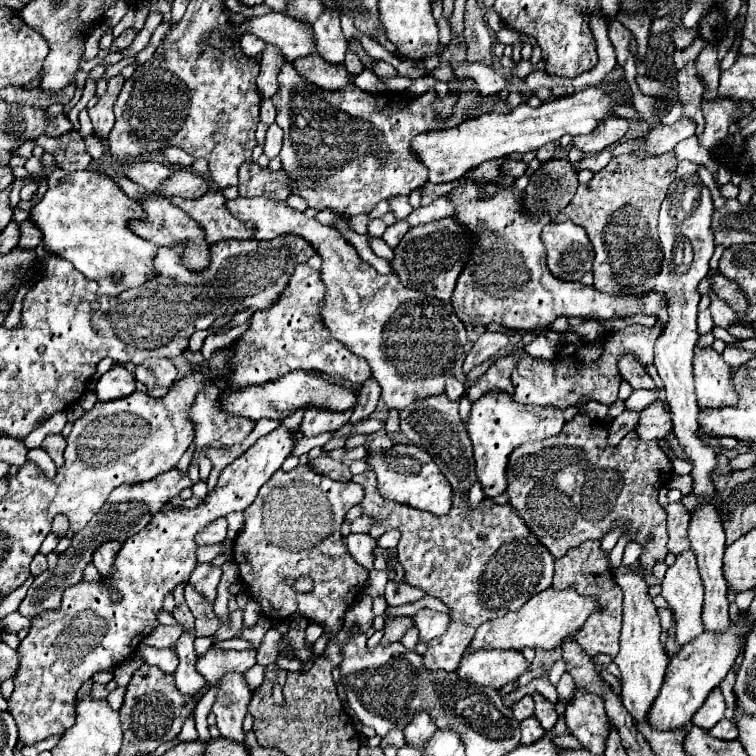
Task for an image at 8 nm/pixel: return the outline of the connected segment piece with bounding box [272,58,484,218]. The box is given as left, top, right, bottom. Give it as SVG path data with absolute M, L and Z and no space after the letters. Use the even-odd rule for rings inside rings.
M284 58L280 66L278 84L280 88L276 96L272 96L272 102L278 112L276 124L284 130L280 158L282 168L292 180L292 190L302 196L310 208L332 210L344 218L368 214L380 200L398 194L408 196L412 190L422 188L428 180L428 170L410 152L410 140L420 132L460 124L468 106L484 106L482 94L463 92L461 84L451 80L447 84L460 98L454 116L446 122L438 122L432 110L432 102L436 100L434 92L406 100L390 94L386 100L384 94L368 94L354 84L336 92L322 90L316 88L316 84L308 84L288 58ZM316 90L322 94L302 94Z

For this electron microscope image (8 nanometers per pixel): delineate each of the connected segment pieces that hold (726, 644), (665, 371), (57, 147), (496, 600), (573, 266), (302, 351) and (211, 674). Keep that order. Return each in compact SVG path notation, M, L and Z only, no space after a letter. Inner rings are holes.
M740 610L738 620L730 622L726 632L716 634L706 630L700 636L696 636L696 640L690 640L688 644L684 644L676 656L672 656L662 690L656 702L652 704L652 712L648 716L654 728L672 730L672 728L686 726L688 720L694 716L694 712L704 704L710 690L716 688L726 678L728 670L732 668L736 656L744 646L744 636L750 632L750 628L746 626L746 616L748 612Z
M694 176L676 178L666 194L666 200L660 208L660 244L664 252L664 264L660 268L660 276L656 276L656 292L664 292L668 296L668 326L656 340L654 348L654 364L658 368L660 378L666 386L666 396L672 412L674 422L674 434L678 442L684 446L686 458L694 464L692 478L694 478L694 494L710 496L714 492L714 486L710 482L710 470L716 466L716 452L698 438L698 422L696 416L700 412L700 406L696 402L694 394L694 378L692 378L692 348L698 342L697 314L700 302L698 284L708 274L708 260L714 254L714 242L712 242L712 198L710 190L702 184L702 180Z
M66 132L64 136L58 138L40 136L36 142L24 142L18 148L18 156L30 158L35 145L42 146L46 152L50 152L60 162L60 168L66 172L86 170L92 162L92 156L88 156L84 140L78 132Z
M372 470L352 476L352 482L364 488L364 498L360 502L362 514L374 520L368 534L380 538L384 532L398 528L400 542L396 550L406 572L406 582L424 590L428 596L442 600L450 610L446 632L430 640L428 650L422 654L424 666L430 668L430 672L452 672L480 624L518 610L534 594L552 586L554 556L528 530L510 504L500 506L484 498L476 508L470 508L468 496L454 492L452 508L446 516L430 514L426 518L426 512L382 498ZM482 510L492 510L492 516Z
M550 222L544 226L540 238L546 246L548 268L556 278L578 282L592 270L594 250L584 228L572 222Z
M298 264L288 288L280 294L280 300L266 310L256 312L250 318L250 328L236 340L236 356L232 358L232 374L224 380L226 388L244 388L250 384L264 384L280 378L292 370L316 370L332 376L342 376L352 382L366 382L372 376L368 362L352 354L344 344L332 338L326 326L320 322L320 302L324 298L324 284L314 268Z
M210 648L196 662L196 670L204 676L206 682L213 687L224 672L246 672L256 664L256 648L248 648L242 652L236 650L214 650Z

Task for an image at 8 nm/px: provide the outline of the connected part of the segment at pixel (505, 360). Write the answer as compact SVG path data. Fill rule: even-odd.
M518 350L518 352L512 354L512 356L502 356L502 358L498 358L498 360L486 370L486 374L482 374L482 376L468 388L468 400L474 402L474 400L478 400L480 396L484 396L484 392L492 392L492 390L512 394L510 372L512 372L512 368L516 366L516 362L518 362L518 358L520 358L522 354L524 354L524 350Z

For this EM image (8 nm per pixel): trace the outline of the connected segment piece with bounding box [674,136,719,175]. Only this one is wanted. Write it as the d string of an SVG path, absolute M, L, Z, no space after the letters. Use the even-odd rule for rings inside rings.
M692 136L680 142L674 149L678 161L688 160L703 165L714 175L718 169L719 162L714 160L706 148L698 144L697 136Z

